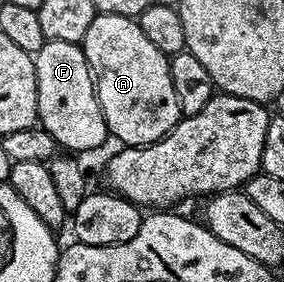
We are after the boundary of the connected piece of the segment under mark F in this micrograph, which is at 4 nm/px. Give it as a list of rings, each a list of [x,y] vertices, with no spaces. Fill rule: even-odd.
[[[48,40],[34,55],[34,61],[36,117],[42,129],[54,136],[57,147],[68,152],[96,150],[104,141],[109,141],[108,125],[96,95],[96,83],[92,77],[92,70],[88,67],[83,45]]]

